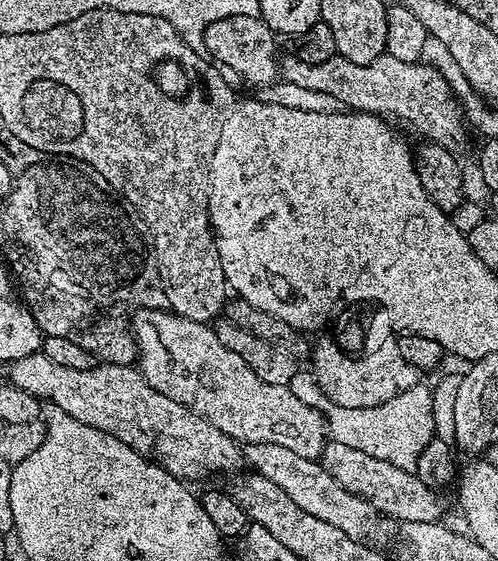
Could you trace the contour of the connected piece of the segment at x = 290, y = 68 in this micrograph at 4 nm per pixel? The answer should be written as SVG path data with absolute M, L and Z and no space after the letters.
M292 54L286 55L279 64L279 76L281 80L291 82L295 86L303 86L306 90L319 90L322 94L331 94L331 98L339 98L339 102L354 112L369 112L372 116L388 118L390 121L402 120L409 128L414 128L426 141L438 144L450 150L457 147L465 140L467 133L467 121L462 113L458 97L453 97L453 88L445 81L445 76L437 68L432 68L426 62L399 62L399 58L391 58L383 55L375 58L370 64L356 64L347 62L342 56L332 56L327 62L312 64L311 62L299 62Z

